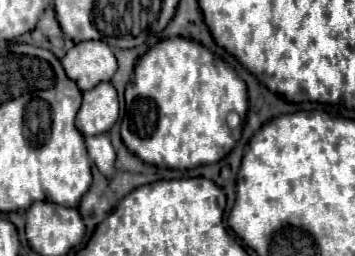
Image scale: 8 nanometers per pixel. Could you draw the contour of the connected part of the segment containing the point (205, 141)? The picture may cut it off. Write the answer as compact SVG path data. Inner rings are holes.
M178 36L166 38L138 60L134 76L130 84L126 84L126 112L120 124L120 134L126 148L142 162L160 168L190 170L218 162L231 152L241 138L246 108L246 84L228 64L194 40L184 40Z

